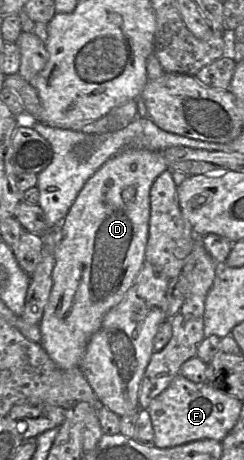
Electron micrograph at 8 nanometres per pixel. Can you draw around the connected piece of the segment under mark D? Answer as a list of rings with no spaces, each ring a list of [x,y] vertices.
[[[124,149],[107,160],[86,182],[77,198],[73,202],[59,228],[61,240],[55,249],[55,264],[52,271],[52,288],[47,304],[44,308],[42,318],[39,322],[41,332],[40,344],[60,368],[69,369],[79,367],[86,346],[91,336],[99,330],[105,314],[117,305],[124,297],[127,290],[132,286],[139,270],[145,261],[145,249],[148,239],[149,218],[150,218],[150,189],[156,178],[167,170],[167,164],[162,151]]]

